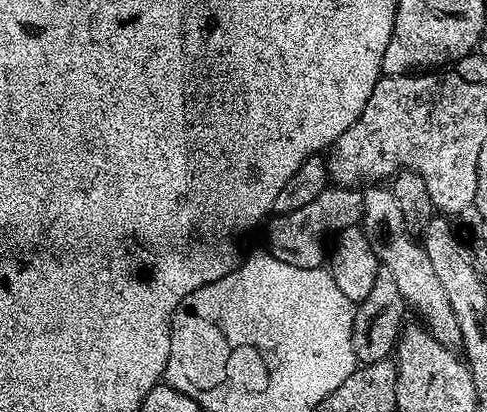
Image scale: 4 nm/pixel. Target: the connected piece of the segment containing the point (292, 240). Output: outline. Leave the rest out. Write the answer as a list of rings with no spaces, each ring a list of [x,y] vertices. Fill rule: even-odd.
[[[330,185],[315,197],[308,205],[295,209],[295,213],[273,215],[268,220],[265,231],[265,243],[269,254],[287,261],[287,265],[296,265],[299,269],[325,267],[327,263],[327,244],[340,231],[360,224],[363,217],[363,194],[356,187],[338,187]]]

